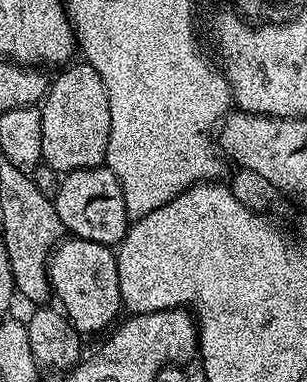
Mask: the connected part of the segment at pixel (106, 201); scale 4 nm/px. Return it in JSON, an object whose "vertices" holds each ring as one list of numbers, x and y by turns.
{"vertices":[[77,169,65,174,61,178,58,194,52,200,67,234,109,247,121,245,126,238,128,218,124,207,124,191,111,169]]}

